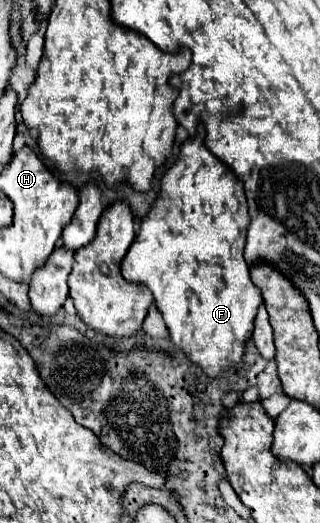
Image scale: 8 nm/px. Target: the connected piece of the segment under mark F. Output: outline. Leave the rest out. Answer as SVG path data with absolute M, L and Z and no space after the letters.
M199 128L193 138L181 144L177 160L161 176L159 196L141 220L139 232L121 262L121 272L125 280L145 284L151 290L169 328L171 342L199 364L205 374L219 376L229 366L243 362L243 344L253 330L253 320L263 298L251 282L249 266L243 258L249 226L243 182L205 148L203 140L205 132Z

